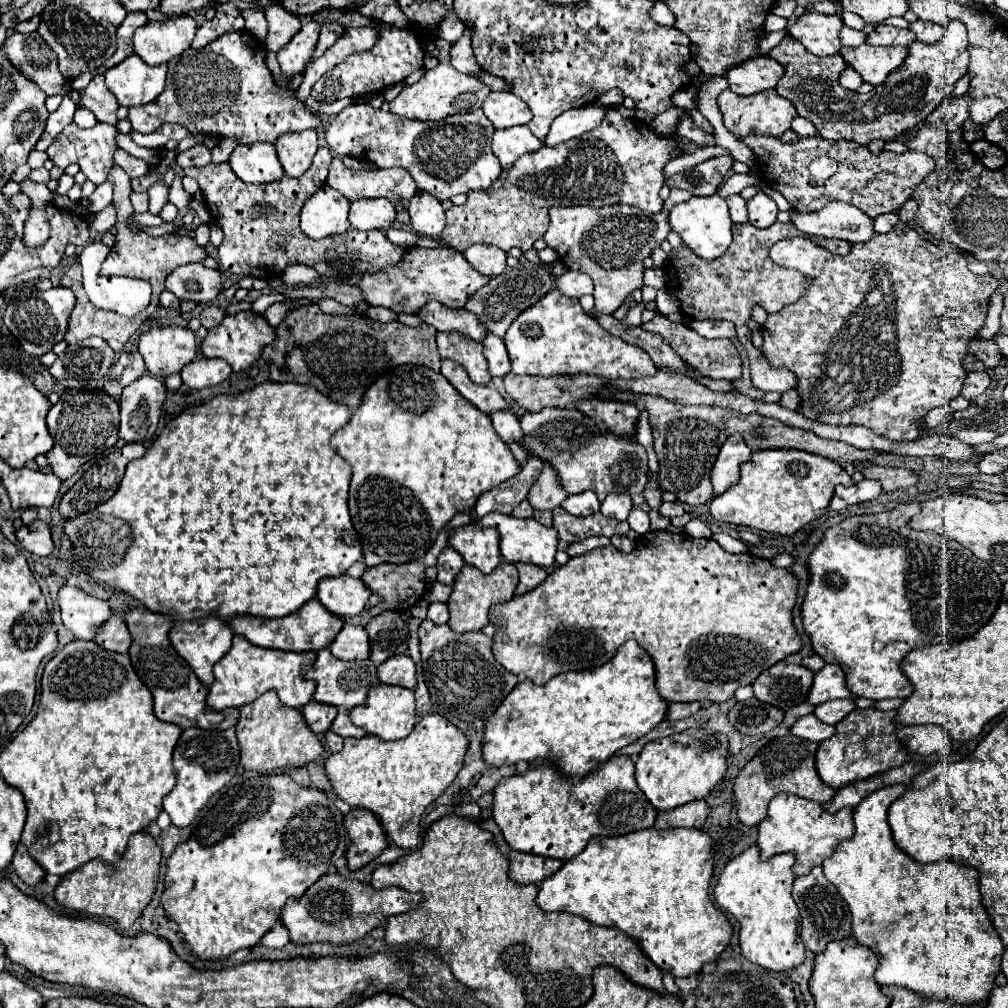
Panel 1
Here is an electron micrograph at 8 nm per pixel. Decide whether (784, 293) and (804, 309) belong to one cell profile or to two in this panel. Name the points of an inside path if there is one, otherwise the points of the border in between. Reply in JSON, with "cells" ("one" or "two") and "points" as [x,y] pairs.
{"cells":"two","points":[[769,314],[777,313],[786,305],[796,303],[811,287],[809,276],[805,276],[801,271],[777,264],[770,257]]}

